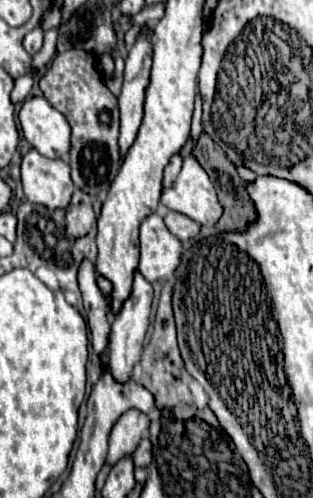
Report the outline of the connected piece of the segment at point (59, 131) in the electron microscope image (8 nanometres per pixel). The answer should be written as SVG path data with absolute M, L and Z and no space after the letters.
M28 98L18 114L24 138L46 158L66 158L70 152L70 124L46 98Z

